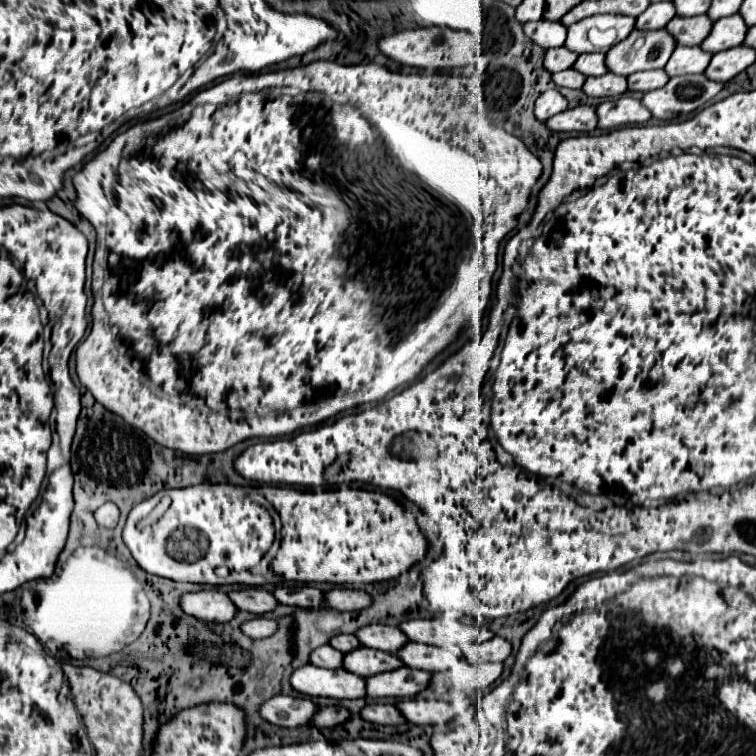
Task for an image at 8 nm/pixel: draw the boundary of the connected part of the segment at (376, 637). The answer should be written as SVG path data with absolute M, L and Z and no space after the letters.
M382 624L360 628L356 636L362 642L362 646L376 648L376 650L390 652L390 654L396 654L404 644L408 644L408 636L404 636L404 632L392 626L382 626Z

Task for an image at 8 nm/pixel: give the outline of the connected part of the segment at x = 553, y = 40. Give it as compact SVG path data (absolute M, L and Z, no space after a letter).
M548 20L526 22L524 32L532 42L536 42L546 50L564 46L564 40L566 40L566 28L560 22L548 22Z

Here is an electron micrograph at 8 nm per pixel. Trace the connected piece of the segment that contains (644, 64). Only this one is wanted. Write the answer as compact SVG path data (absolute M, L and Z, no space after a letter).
M634 28L626 40L608 50L606 66L612 74L620 76L630 76L640 70L664 68L674 48L676 40L666 28L648 32Z

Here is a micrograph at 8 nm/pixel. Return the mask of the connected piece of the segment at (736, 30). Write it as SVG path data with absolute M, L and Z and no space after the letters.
M740 14L720 18L718 22L714 22L710 36L700 46L702 46L702 50L716 54L716 52L728 50L732 46L740 46L746 38L746 32L748 32L748 26Z

